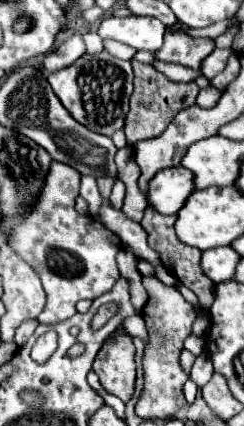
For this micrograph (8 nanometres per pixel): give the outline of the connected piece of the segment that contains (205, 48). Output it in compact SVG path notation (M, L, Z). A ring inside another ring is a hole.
M165 31L165 39L155 57L161 61L179 63L191 69L200 69L201 61L215 49L213 39L191 39L183 33Z

